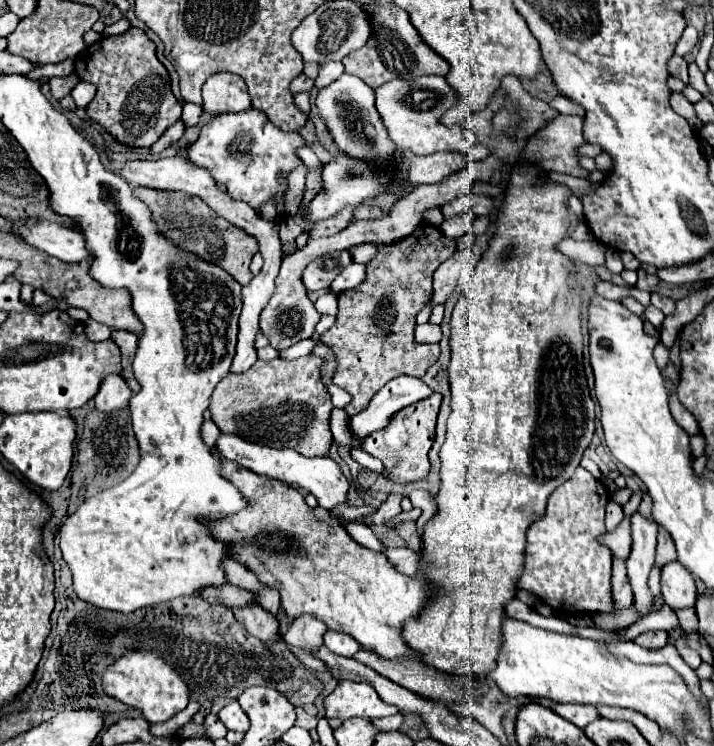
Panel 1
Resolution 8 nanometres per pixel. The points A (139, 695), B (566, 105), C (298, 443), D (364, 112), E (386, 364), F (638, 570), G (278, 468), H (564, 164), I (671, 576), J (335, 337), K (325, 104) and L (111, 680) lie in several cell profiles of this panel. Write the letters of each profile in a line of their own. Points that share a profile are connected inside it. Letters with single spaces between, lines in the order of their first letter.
A L
B
C
D K
E J
F
G
H
I

